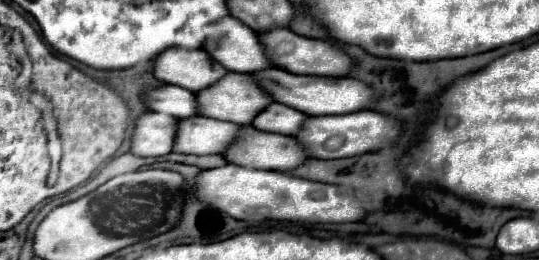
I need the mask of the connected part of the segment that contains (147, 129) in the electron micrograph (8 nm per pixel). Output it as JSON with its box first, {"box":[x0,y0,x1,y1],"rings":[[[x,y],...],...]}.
{"box":[131,112,179,156],"rings":[[[145,112],[139,116],[131,152],[139,156],[165,156],[173,150],[175,136],[177,136],[179,118],[173,118],[169,114],[157,112]]]}

